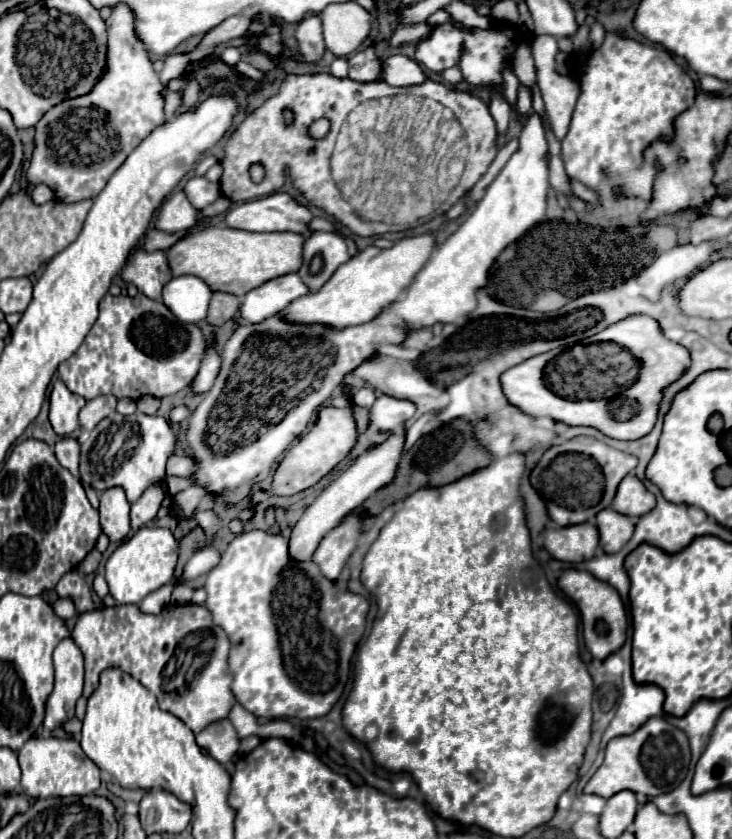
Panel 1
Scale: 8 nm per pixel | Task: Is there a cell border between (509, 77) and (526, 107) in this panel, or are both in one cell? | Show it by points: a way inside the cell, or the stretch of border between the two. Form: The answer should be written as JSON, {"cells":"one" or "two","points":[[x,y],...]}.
{"cells":"two","points":[[514,109],[517,107],[518,93],[521,85]]}

